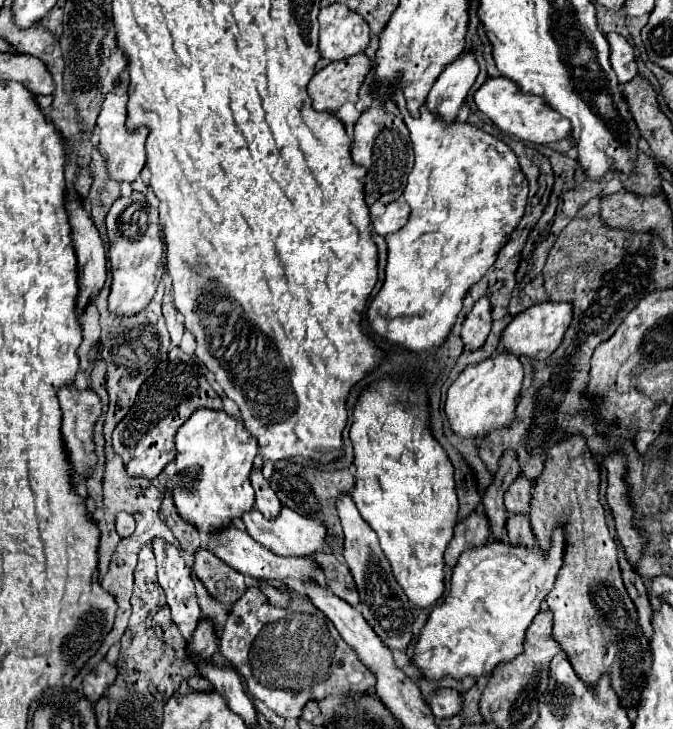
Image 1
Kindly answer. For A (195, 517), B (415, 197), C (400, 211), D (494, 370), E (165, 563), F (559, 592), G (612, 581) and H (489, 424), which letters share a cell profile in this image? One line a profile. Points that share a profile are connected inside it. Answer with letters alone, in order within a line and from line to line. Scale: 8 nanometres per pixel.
A
B
C
D H
E
F G

